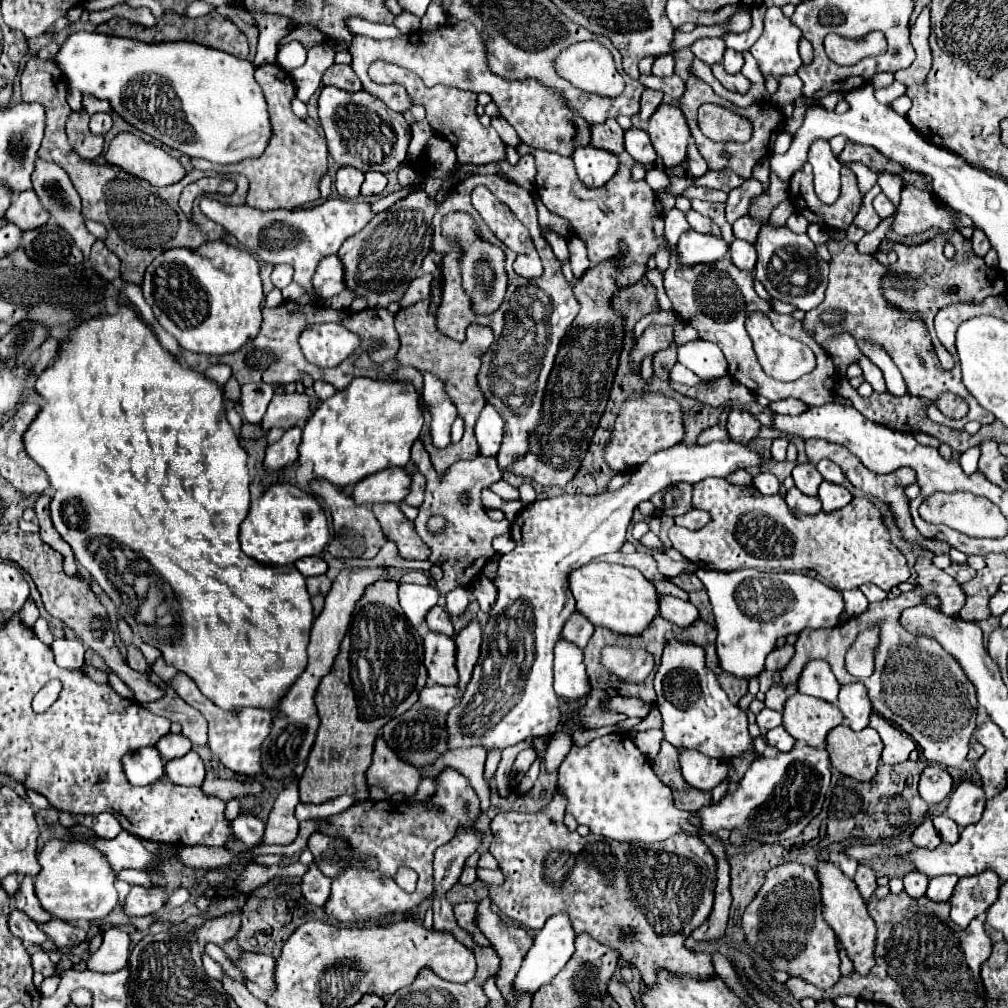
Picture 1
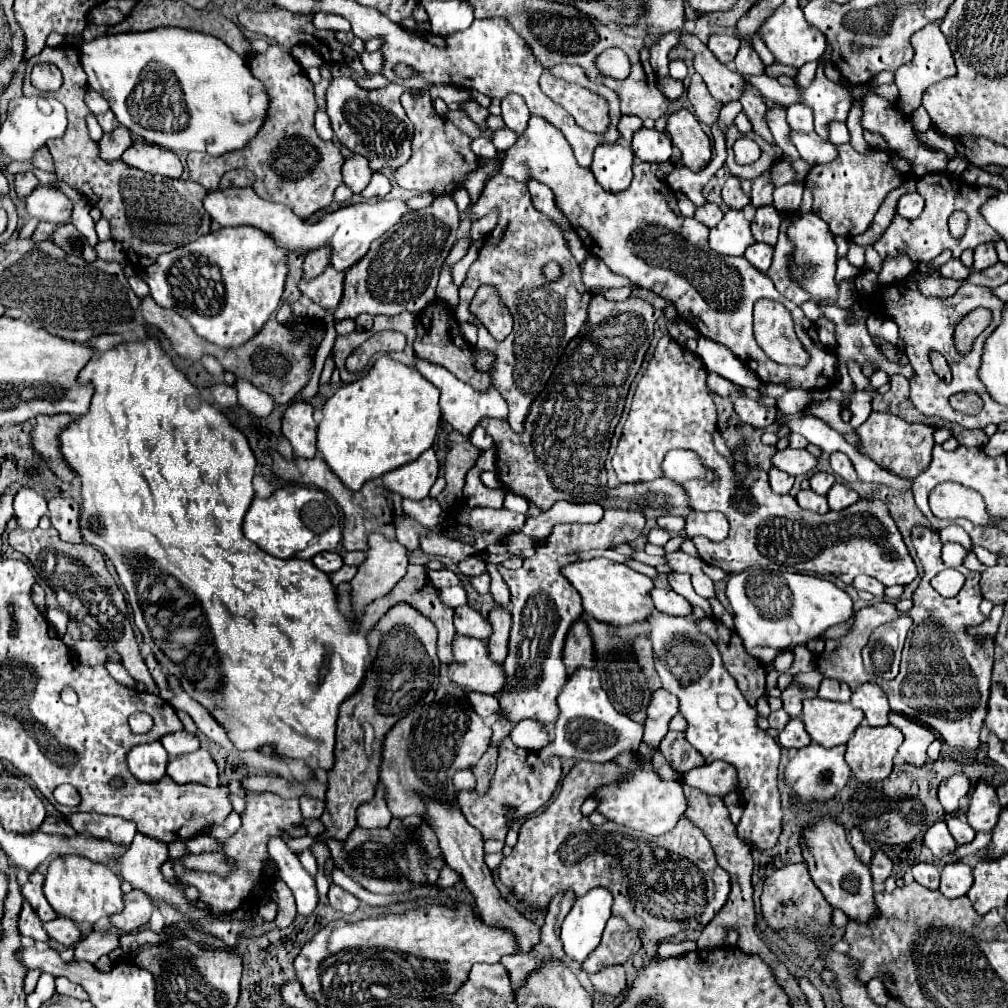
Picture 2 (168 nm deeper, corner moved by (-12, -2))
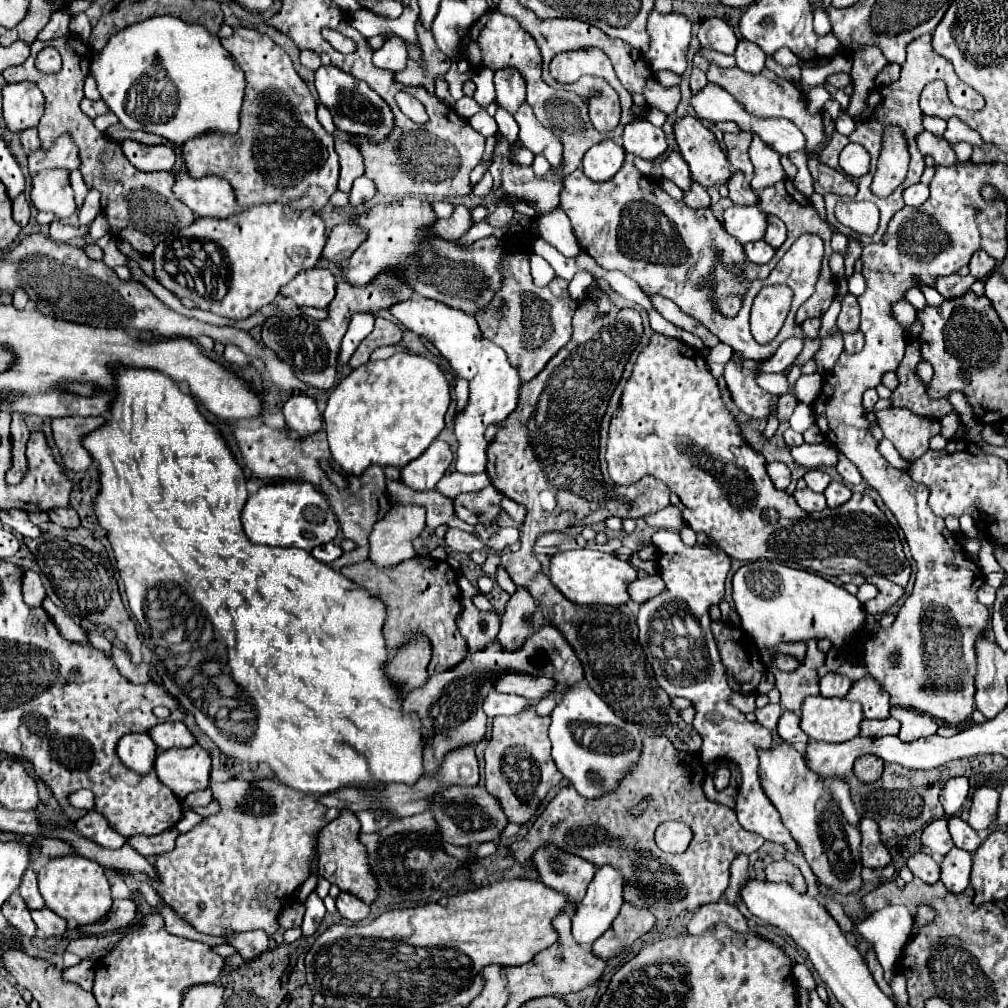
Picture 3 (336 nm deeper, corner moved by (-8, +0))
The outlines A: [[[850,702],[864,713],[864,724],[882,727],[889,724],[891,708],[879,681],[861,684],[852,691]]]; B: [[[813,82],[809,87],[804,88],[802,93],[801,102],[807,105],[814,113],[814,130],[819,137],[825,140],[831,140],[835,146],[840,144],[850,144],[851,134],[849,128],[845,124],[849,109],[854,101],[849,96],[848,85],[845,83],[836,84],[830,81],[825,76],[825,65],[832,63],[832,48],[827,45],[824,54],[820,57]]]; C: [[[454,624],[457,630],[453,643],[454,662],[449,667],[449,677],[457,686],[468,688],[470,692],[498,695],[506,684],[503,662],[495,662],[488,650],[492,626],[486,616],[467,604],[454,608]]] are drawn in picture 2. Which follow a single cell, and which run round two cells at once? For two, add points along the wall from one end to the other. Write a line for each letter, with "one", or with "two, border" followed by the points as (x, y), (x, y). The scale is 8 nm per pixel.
A: one
B: two, border (843, 122), (834, 120), (829, 125), (828, 136), (830, 139)
C: two, border (458, 634), (479, 638), (485, 642)

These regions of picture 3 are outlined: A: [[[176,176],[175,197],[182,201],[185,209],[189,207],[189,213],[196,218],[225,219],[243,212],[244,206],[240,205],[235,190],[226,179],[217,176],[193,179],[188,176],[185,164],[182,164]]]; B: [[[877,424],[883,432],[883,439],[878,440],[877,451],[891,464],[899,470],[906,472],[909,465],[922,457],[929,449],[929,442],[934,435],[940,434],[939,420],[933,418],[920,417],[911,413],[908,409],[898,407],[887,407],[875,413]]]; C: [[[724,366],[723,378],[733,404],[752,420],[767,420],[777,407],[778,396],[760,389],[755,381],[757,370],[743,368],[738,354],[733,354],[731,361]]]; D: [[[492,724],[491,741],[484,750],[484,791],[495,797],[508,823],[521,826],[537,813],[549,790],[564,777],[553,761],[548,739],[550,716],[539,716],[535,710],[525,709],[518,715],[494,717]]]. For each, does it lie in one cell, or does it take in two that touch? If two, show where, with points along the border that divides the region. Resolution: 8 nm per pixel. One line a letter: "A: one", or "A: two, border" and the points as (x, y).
A: one
B: two, border (883, 437), (894, 446), (898, 454), (909, 464)
C: one
D: one

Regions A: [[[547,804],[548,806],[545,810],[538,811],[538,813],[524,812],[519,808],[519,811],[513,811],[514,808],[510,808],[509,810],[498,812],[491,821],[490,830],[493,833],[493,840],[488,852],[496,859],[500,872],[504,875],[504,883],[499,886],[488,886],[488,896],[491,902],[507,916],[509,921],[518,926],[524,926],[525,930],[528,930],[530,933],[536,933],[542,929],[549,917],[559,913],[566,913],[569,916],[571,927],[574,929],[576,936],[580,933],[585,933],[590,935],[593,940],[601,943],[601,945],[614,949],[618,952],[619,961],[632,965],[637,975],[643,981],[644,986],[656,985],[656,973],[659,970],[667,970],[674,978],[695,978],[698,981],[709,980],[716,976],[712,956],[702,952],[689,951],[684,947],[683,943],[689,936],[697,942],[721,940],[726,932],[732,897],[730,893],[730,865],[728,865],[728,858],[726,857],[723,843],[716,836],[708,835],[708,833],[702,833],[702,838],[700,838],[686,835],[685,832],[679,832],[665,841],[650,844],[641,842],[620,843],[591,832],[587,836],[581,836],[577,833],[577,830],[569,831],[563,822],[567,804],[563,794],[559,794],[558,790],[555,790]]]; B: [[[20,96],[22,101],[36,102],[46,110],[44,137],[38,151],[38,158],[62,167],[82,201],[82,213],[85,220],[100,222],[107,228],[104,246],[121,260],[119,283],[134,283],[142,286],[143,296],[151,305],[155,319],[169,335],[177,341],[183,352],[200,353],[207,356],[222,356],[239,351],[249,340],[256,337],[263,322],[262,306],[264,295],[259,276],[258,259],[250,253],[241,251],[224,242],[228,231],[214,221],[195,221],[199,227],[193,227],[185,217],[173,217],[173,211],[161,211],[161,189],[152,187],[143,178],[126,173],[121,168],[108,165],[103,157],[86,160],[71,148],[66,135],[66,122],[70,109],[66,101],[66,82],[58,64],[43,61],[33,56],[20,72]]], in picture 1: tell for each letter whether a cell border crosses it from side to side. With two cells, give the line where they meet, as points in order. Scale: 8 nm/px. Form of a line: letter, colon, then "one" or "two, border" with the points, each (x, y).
A: two, border (702, 838), (714, 856), (715, 888), (713, 903), (707, 918), (690, 935)
B: two, border (223, 241), (210, 240), (197, 248), (179, 246), (163, 250), (144, 270), (142, 285)

